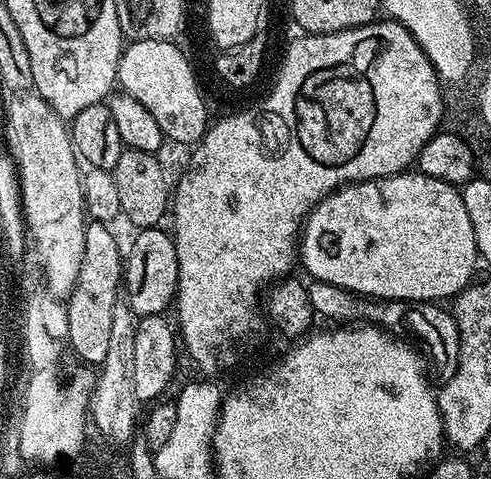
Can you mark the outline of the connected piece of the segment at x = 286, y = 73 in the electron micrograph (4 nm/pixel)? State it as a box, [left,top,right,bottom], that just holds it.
[173,17,444,377]

